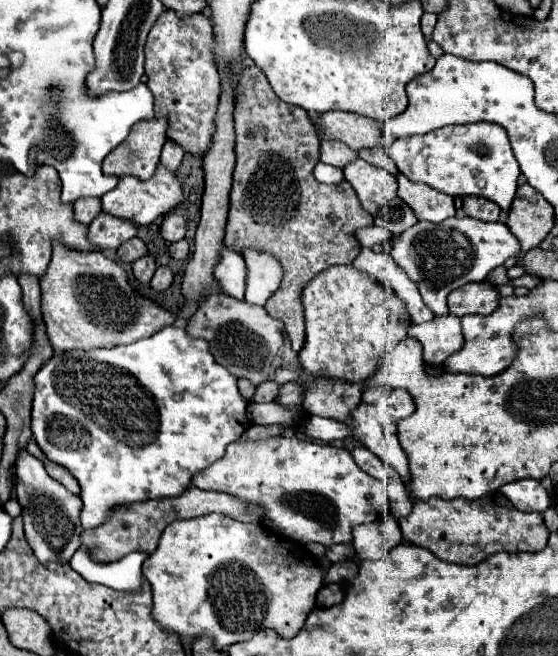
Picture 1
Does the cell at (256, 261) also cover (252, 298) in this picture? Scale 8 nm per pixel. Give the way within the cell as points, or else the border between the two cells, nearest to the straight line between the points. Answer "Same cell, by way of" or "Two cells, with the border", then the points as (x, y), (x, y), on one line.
Same cell, by way of (255, 280)

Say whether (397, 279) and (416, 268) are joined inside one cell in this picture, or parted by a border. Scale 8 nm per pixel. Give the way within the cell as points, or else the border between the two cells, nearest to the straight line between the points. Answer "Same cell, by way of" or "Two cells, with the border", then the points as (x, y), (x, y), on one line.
Two cells, with the border (387, 250), (393, 257), (393, 260), (407, 273), (407, 276), (410, 276), (410, 279), (418, 284), (419, 292), (425, 304), (430, 306)

